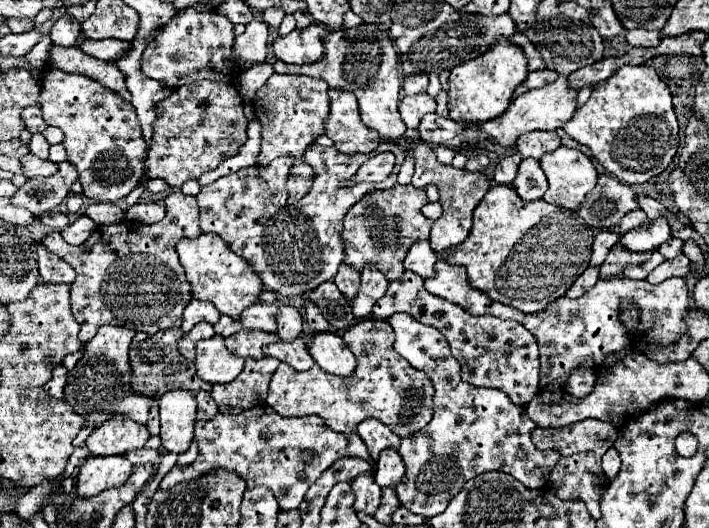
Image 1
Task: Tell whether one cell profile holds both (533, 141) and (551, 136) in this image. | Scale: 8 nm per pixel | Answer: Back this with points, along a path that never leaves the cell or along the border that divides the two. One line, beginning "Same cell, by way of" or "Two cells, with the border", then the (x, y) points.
Same cell, by way of (543, 136)

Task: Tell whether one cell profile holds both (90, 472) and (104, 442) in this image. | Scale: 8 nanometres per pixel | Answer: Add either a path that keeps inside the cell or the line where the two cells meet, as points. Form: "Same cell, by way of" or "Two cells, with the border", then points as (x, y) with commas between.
Two cells, with the border (91, 456), (106, 457), (111, 455), (126, 455)

